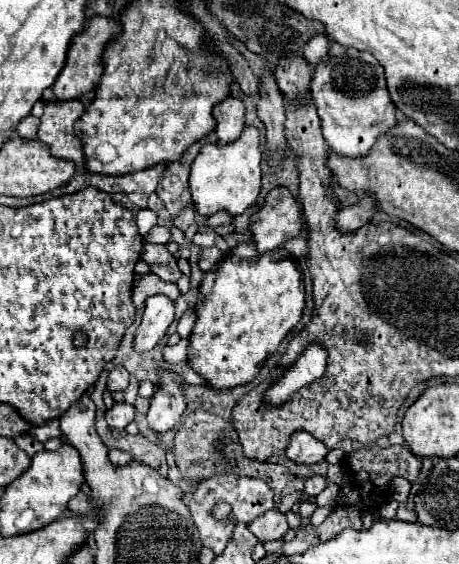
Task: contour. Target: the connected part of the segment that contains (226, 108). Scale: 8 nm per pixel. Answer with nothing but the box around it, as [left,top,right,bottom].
[213,100,245,144]

